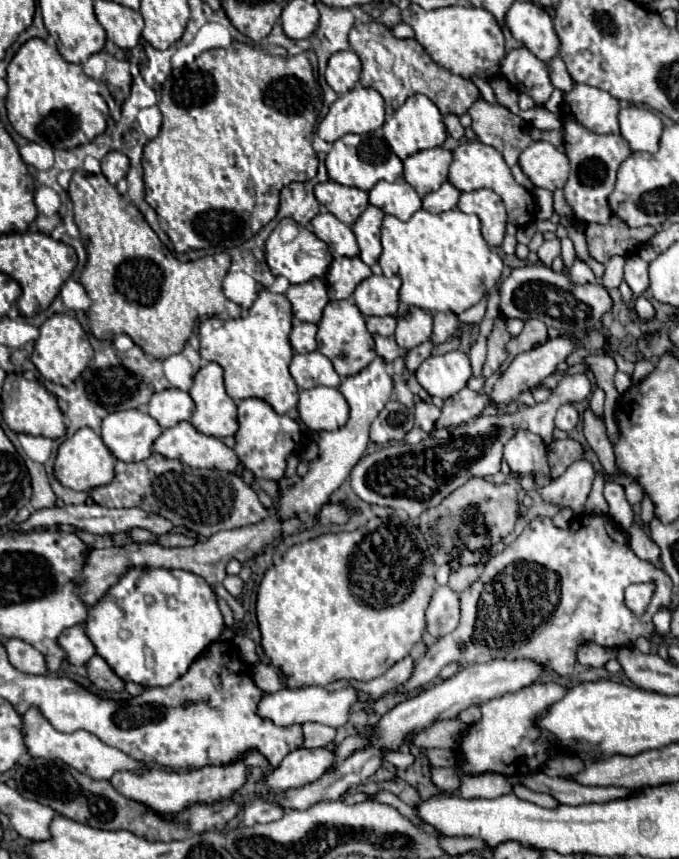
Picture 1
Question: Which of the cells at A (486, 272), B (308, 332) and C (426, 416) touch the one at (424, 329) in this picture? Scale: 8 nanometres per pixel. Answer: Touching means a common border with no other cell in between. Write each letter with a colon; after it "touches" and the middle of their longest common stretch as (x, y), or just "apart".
A: touches (421, 309)
B: apart
C: apart

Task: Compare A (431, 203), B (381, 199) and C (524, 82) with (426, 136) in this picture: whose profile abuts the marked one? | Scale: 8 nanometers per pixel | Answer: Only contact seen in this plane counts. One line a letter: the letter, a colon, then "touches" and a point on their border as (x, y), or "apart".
A: apart
B: apart
C: apart

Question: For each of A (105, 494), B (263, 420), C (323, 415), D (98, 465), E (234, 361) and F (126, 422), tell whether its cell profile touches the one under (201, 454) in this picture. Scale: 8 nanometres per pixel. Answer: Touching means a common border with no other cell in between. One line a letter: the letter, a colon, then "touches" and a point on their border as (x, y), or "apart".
A: touches (189, 465)
B: touches (237, 455)
C: apart
D: apart
E: apart
F: touches (155, 440)

